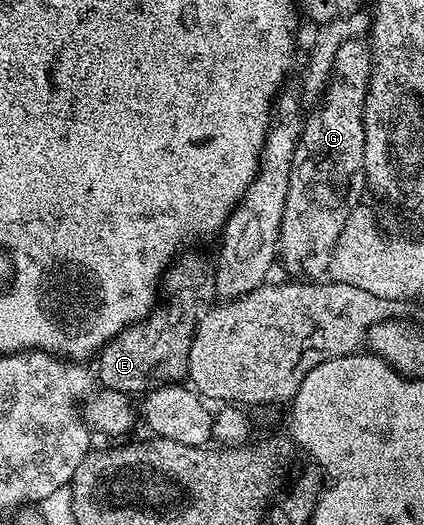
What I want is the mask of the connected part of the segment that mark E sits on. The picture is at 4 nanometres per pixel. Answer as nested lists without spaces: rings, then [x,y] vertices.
[[[179,253],[166,268],[160,283],[160,301],[146,318],[141,318],[97,351],[97,381],[107,390],[129,396],[143,395],[155,386],[178,384],[187,377],[190,340],[198,320],[215,301],[214,266],[202,254]]]

